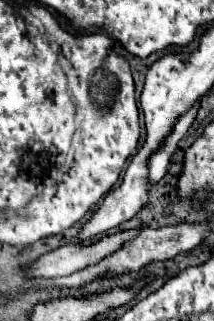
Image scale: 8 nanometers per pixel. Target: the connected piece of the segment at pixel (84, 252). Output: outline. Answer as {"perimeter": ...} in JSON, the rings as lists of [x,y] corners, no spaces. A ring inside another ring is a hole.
{"perimeter":[[[132,228],[132,230],[122,230],[118,234],[104,236],[102,240],[90,244],[90,246],[80,246],[80,244],[66,244],[54,252],[44,254],[38,258],[34,264],[30,264],[28,276],[34,278],[56,278],[56,276],[68,276],[74,274],[76,270],[84,270],[84,266],[102,262],[108,254],[114,254],[124,246],[124,242],[130,242],[140,234],[142,228]]]}

